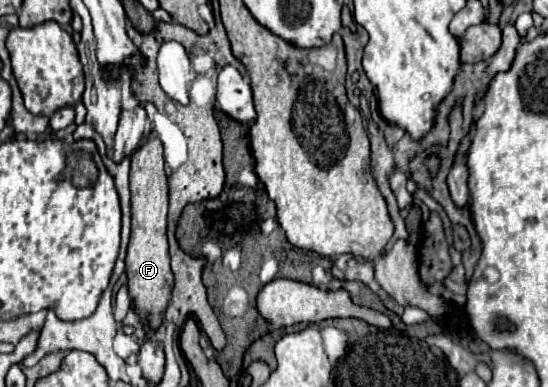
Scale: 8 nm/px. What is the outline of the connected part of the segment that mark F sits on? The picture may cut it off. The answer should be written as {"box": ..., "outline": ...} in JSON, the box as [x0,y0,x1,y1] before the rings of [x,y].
{"box":[126,130,172,328],"outline":[[[154,130],[144,136],[144,146],[132,154],[130,170],[131,192],[131,235],[126,272],[128,272],[128,290],[136,302],[136,312],[150,328],[160,326],[160,316],[170,302],[172,290],[172,272],[168,258],[168,240],[166,240],[166,214],[168,214],[168,182],[164,172],[164,152],[162,142]]]}

